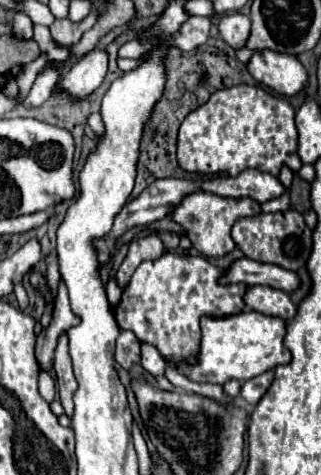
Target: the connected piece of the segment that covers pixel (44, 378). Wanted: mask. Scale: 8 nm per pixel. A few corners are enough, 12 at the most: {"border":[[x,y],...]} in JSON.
{"border":[[40,371],[38,389],[44,400],[56,395],[55,379]]}

